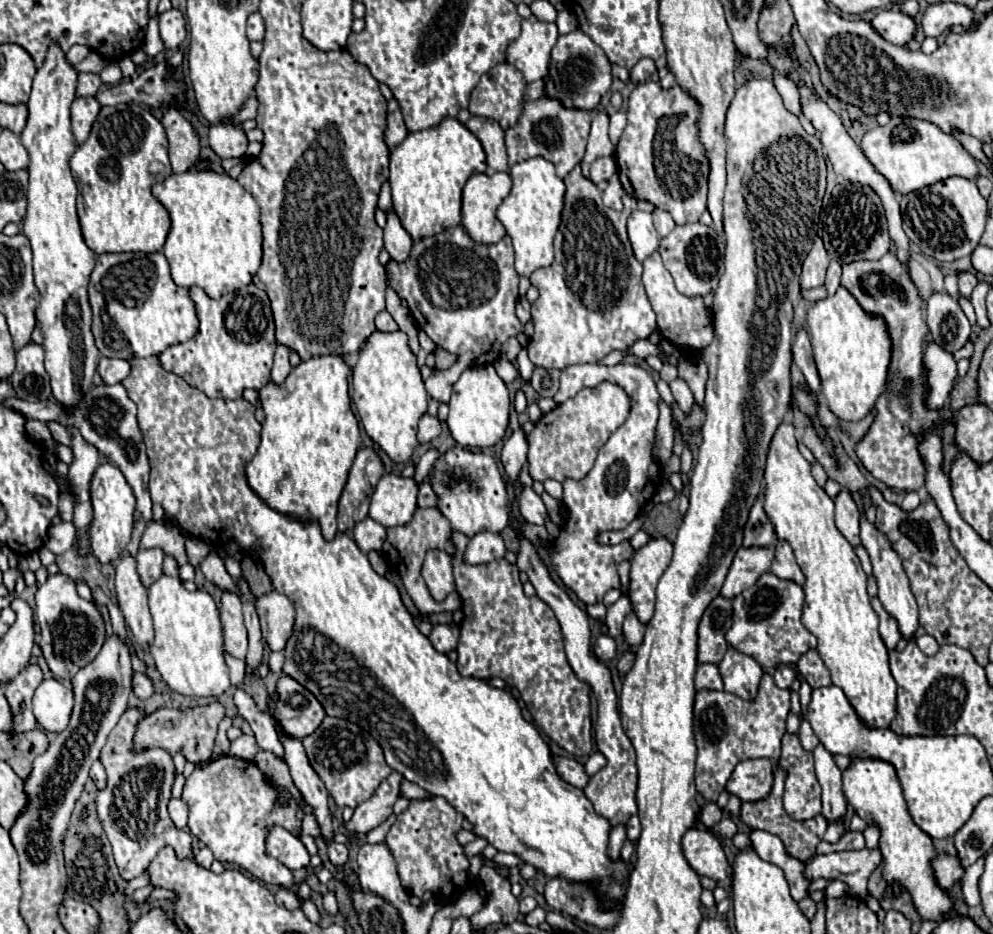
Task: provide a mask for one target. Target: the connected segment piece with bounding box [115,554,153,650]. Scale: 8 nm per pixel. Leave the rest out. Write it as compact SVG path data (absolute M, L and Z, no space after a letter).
M125 554L117 564L115 574L115 588L119 598L119 608L129 624L135 640L141 644L143 650L149 648L153 638L153 620L147 608L147 588L139 580L137 564L131 554Z

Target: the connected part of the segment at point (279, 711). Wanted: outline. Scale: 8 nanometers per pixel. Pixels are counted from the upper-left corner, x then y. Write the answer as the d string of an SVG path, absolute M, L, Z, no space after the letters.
M291 676L279 678L277 696L279 700L275 702L275 718L285 734L303 738L315 732L315 728L323 722L325 712L319 700L315 700L315 696L297 680L291 680Z

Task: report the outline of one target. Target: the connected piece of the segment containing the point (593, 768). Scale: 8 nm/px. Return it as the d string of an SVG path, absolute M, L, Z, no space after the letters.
M593 752L593 754L587 758L587 762L585 762L585 772L593 776L593 774L599 772L603 766L605 766L605 756L603 756L601 752Z

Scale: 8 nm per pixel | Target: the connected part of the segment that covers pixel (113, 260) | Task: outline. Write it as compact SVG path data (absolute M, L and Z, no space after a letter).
M163 252L101 254L91 272L89 302L93 308L95 344L107 358L157 356L167 346L187 342L199 326L189 292L171 280Z

